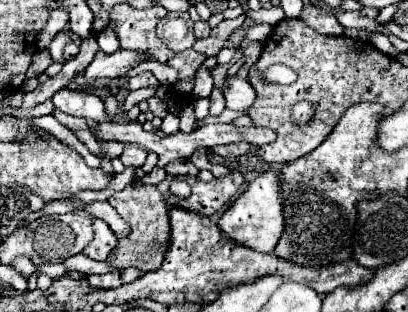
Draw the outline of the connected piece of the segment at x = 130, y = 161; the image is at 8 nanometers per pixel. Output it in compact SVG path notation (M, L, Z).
M128 144L120 156L120 159L125 167L141 167L147 157L148 152L138 146Z

